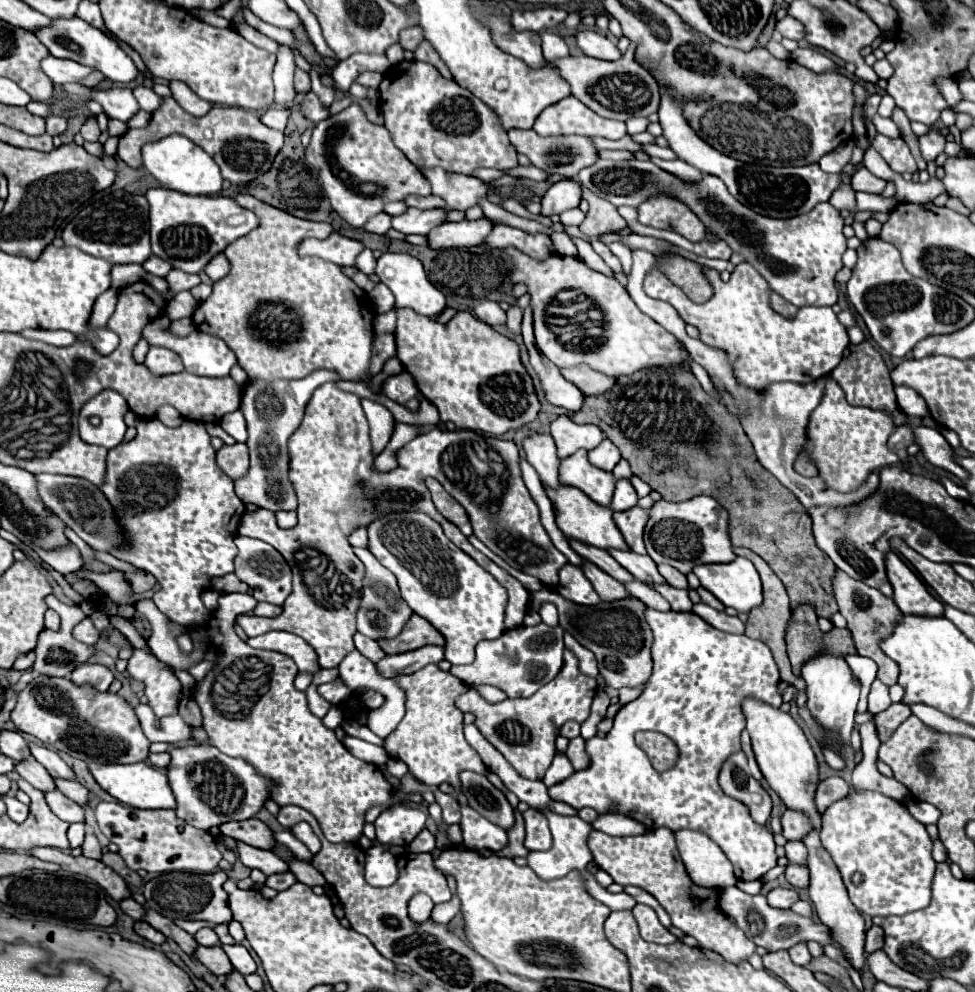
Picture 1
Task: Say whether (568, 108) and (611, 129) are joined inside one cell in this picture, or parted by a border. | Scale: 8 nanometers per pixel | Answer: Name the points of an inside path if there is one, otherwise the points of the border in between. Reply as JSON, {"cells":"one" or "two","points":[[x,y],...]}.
{"cells":"one","points":[[585,122]]}

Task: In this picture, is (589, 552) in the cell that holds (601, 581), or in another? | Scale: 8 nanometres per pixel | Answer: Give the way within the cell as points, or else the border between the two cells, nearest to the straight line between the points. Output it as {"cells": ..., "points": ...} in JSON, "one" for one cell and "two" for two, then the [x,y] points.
{"cells":"two","points":[[581,559],[589,560],[592,564],[598,566],[599,569],[606,572],[606,574],[609,574],[612,578],[625,585]]}

